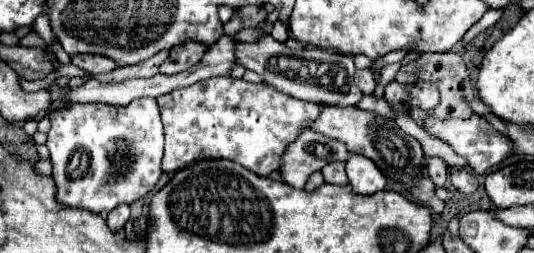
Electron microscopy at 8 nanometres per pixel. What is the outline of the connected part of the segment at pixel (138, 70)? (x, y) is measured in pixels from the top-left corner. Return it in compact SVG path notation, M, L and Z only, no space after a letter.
M161 50L161 54L135 64L135 66L125 66L125 68L117 68L113 72L107 74L99 74L97 80L115 80L115 82L123 82L123 80L131 80L131 78L151 78L159 72L159 66L169 58L169 50Z

